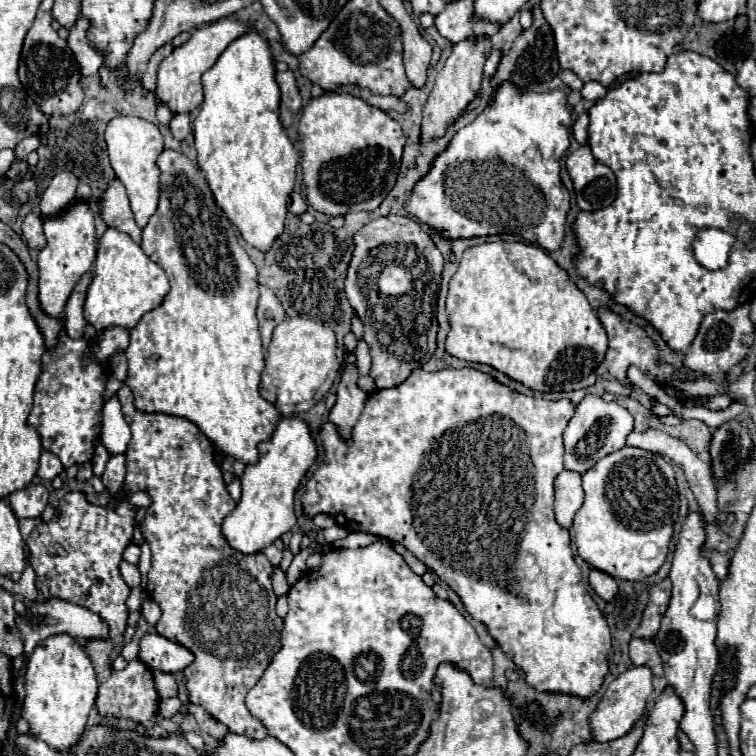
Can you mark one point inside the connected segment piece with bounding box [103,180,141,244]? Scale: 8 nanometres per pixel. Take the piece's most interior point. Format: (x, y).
(116, 213)

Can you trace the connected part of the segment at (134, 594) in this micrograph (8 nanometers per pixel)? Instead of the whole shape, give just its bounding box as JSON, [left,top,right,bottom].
[126,587,147,612]

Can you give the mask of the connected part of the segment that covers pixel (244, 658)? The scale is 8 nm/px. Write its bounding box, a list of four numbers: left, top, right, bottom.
[119,386,283,740]

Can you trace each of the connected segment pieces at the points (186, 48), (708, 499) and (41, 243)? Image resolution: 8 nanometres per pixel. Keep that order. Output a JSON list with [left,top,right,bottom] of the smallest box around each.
[[155,20,249,114],[627,428,717,522],[23,214,47,250]]

